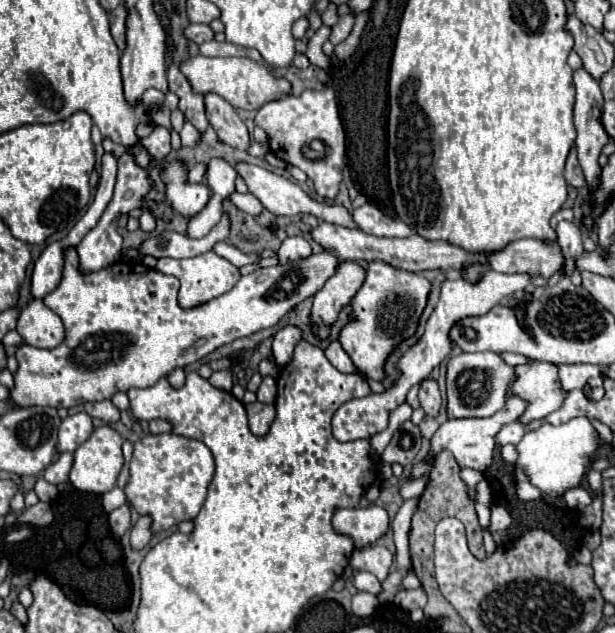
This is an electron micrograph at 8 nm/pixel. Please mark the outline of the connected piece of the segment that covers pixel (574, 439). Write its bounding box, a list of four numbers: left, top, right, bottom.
[516,418,598,504]

